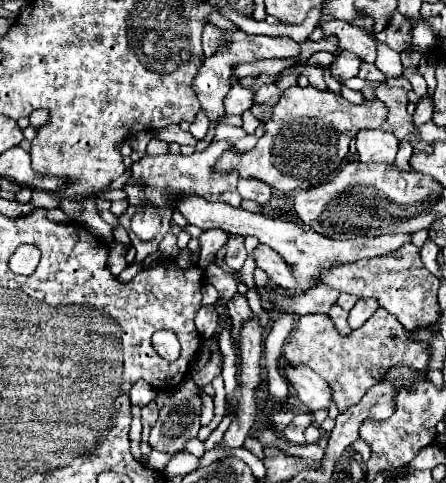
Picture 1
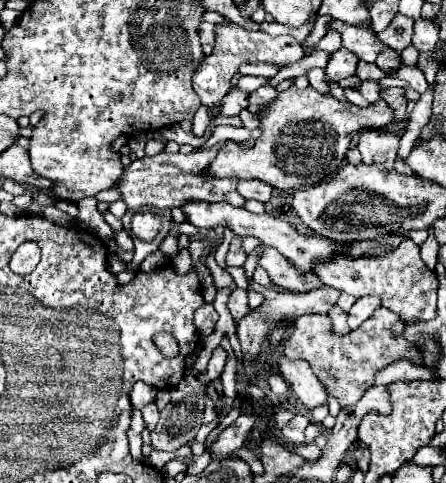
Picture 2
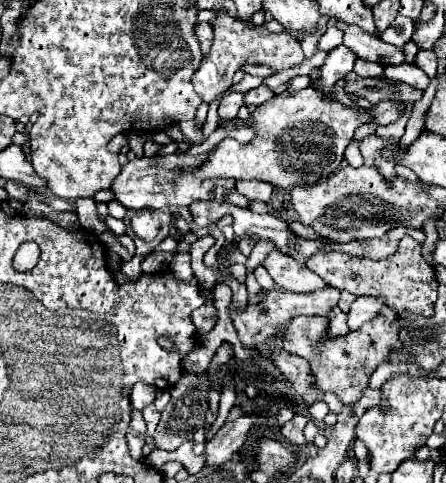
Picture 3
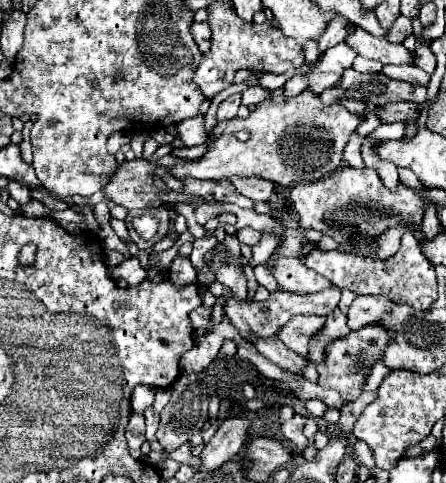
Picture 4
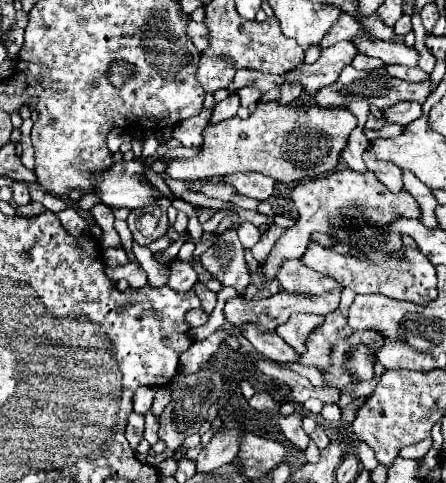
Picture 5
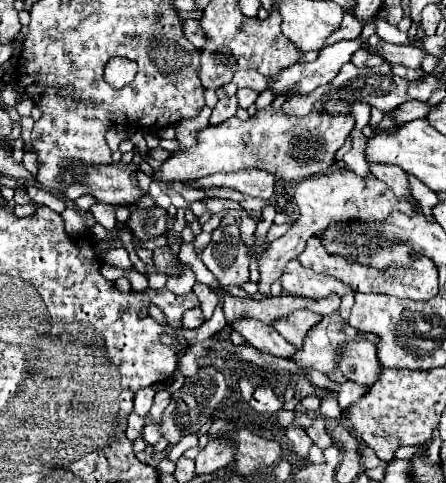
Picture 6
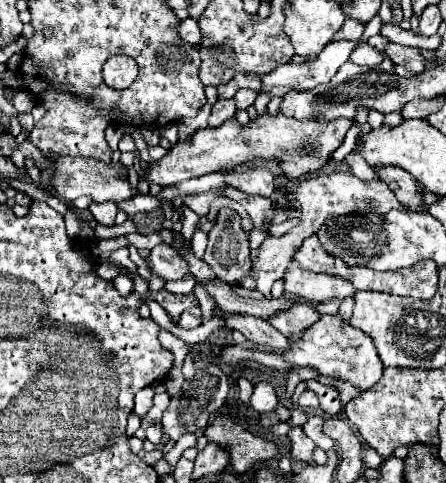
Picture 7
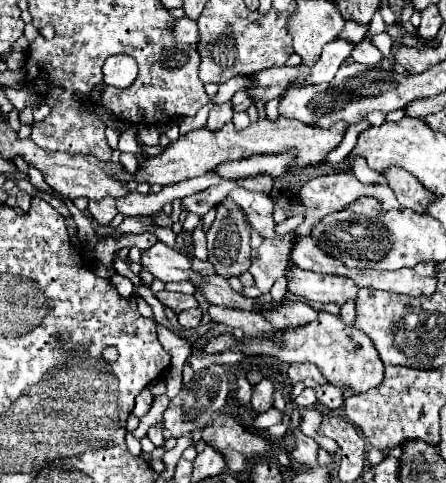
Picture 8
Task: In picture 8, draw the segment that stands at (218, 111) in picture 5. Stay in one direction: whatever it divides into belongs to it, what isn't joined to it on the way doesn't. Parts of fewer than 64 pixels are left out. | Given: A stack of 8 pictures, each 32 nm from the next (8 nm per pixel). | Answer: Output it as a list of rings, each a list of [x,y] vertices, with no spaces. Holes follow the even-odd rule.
[[[224,102],[224,104],[214,104],[214,108],[210,110],[210,116],[208,116],[208,130],[216,130],[216,128],[222,128],[226,122],[232,120],[232,102]]]

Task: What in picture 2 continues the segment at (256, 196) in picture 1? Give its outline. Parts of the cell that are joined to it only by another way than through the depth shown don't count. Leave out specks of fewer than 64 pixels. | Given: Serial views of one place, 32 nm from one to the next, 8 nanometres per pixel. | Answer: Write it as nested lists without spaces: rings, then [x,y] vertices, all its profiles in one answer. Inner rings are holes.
[[[256,179],[239,180],[237,191],[246,200],[258,200],[258,202],[268,202],[272,196],[272,186]]]

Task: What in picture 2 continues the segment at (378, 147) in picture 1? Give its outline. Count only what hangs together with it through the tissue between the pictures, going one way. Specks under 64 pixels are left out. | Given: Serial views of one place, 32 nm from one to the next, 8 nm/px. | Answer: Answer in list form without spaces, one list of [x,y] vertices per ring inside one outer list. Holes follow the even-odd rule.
[[[366,130],[360,134],[358,150],[364,164],[384,164],[394,168],[394,158],[398,152],[398,136],[382,134],[380,130]]]

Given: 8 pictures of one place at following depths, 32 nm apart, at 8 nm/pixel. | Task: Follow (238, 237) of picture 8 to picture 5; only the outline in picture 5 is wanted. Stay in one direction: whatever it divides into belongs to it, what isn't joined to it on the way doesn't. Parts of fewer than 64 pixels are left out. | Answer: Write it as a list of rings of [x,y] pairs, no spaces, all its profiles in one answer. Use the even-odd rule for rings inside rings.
[[[226,230],[220,238],[216,238],[216,244],[202,256],[202,266],[220,284],[232,286],[240,296],[246,294],[250,274],[246,270],[244,246],[240,244],[236,230]]]

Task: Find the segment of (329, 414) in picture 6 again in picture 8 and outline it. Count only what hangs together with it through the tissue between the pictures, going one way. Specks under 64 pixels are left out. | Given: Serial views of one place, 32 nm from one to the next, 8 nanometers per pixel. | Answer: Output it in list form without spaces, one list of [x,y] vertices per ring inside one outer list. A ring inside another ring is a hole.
[[[305,379],[304,386],[312,388],[317,394],[318,400],[330,410],[339,408],[343,402],[343,391],[333,385],[321,386],[312,379]]]

